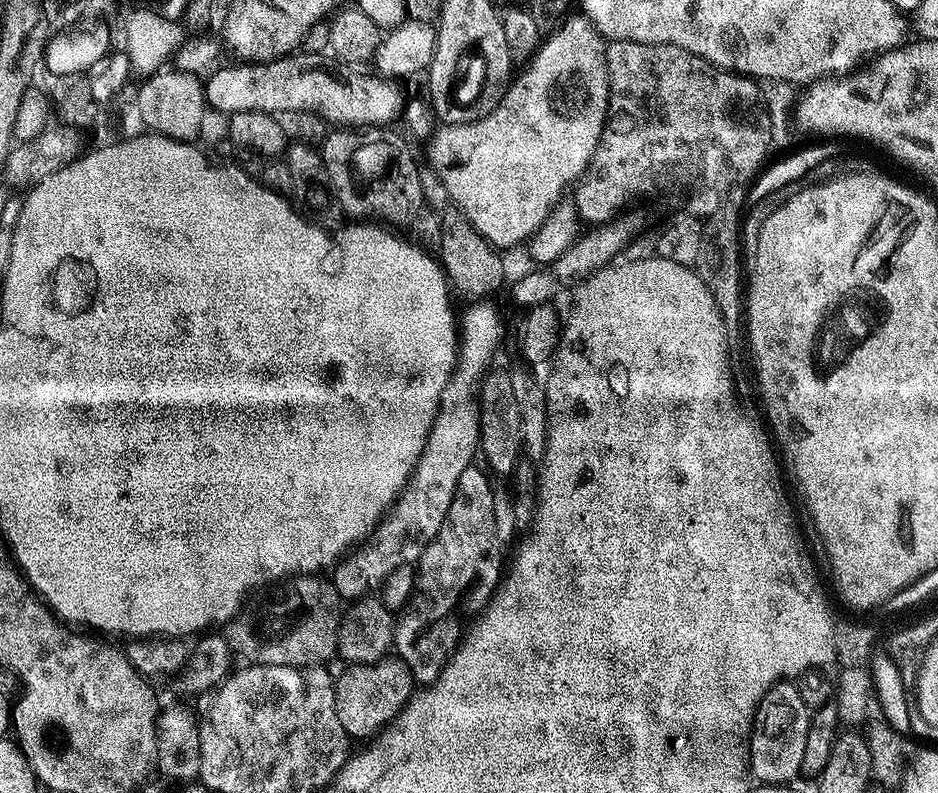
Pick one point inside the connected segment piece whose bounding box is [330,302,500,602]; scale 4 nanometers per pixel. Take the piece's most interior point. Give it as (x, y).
(413, 521)

